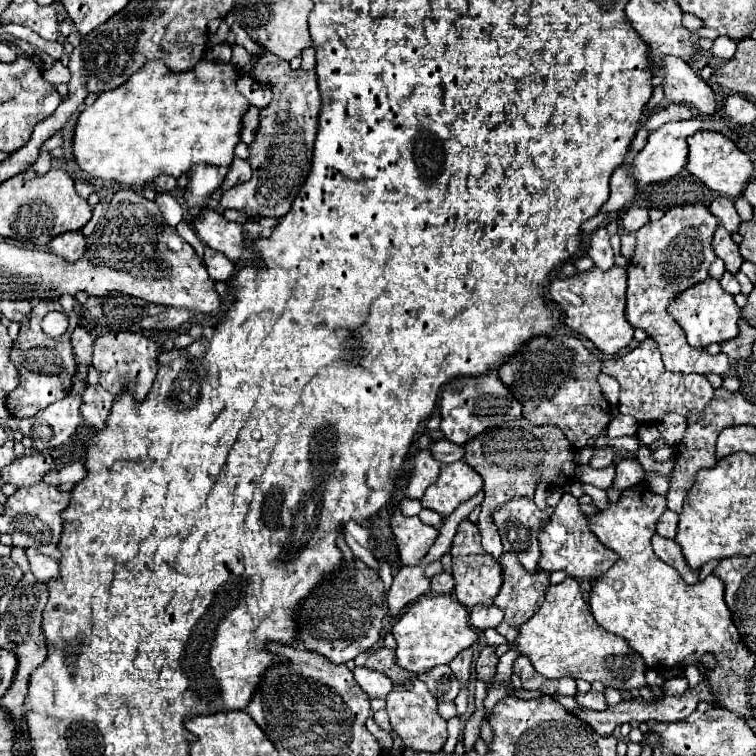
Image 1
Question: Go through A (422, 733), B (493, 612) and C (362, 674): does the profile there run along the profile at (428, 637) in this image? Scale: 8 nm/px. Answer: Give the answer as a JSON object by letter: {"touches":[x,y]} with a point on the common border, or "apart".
{"A":{"touches":[402,666]},"B":{"touches":[470,622]},"C":"apart"}

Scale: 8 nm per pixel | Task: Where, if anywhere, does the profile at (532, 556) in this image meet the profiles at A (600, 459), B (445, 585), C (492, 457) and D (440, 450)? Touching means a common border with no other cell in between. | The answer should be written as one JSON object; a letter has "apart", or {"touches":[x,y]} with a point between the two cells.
{"A":"apart","B":"apart","C":{"touches":[500,506]},"D":"apart"}

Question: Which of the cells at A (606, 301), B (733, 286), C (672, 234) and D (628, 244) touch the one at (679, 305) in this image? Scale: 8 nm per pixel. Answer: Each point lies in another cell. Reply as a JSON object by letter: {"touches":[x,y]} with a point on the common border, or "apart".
{"A":"apart","B":{"touches":[724,289]},"C":{"touches":[676,320]},"D":"apart"}

